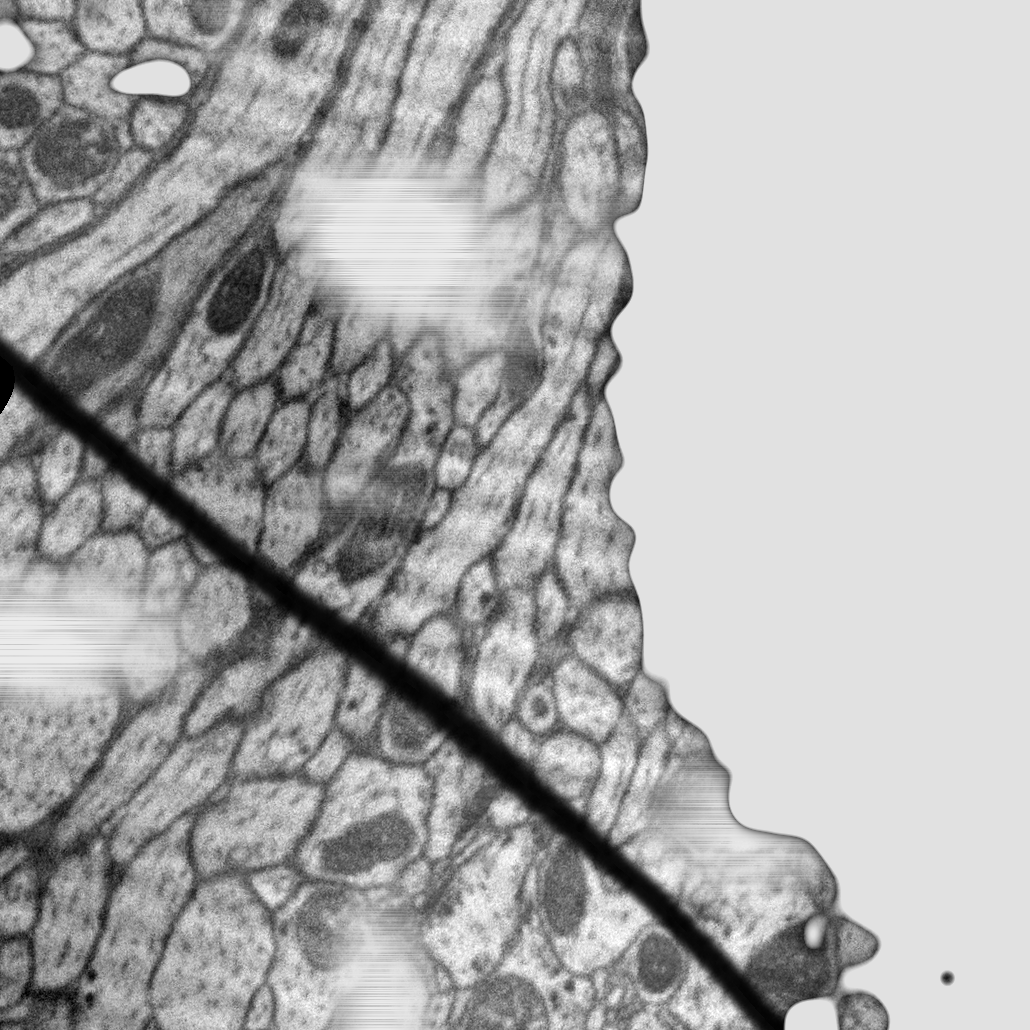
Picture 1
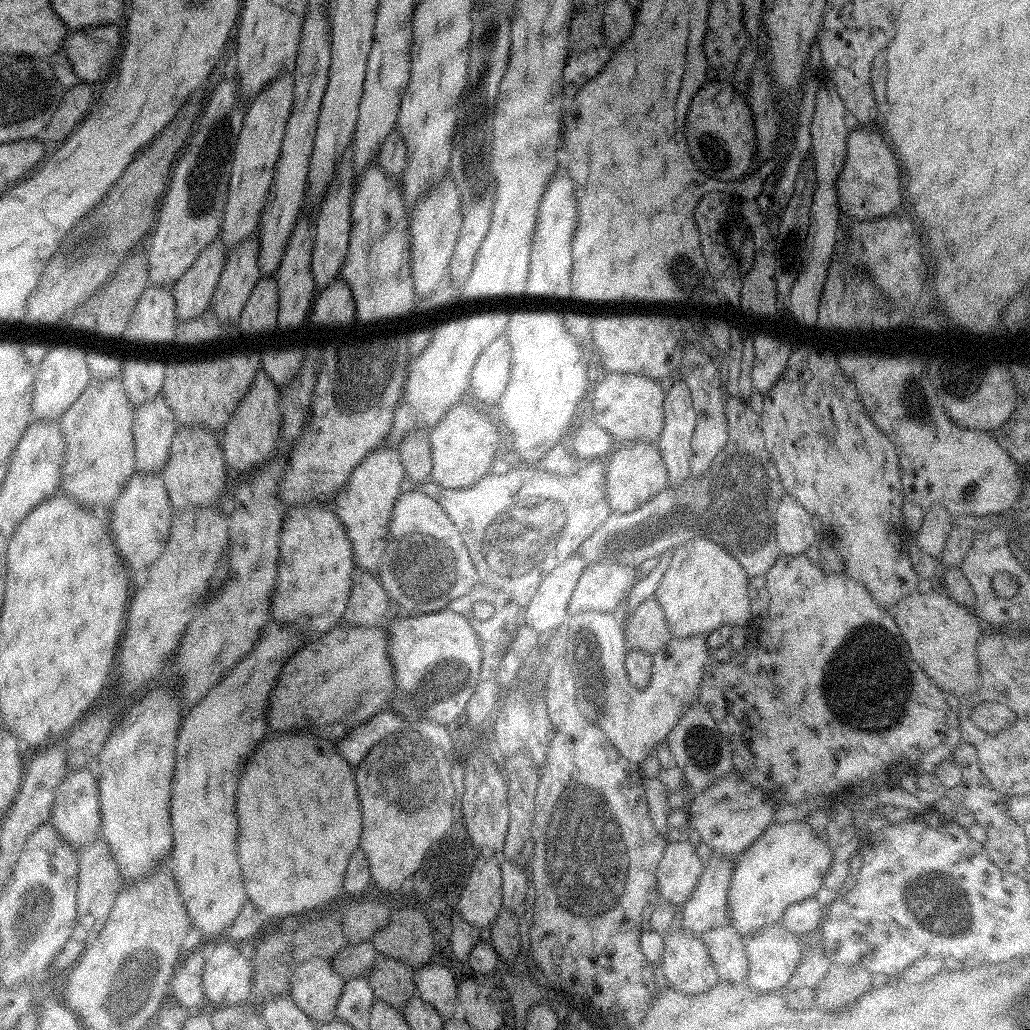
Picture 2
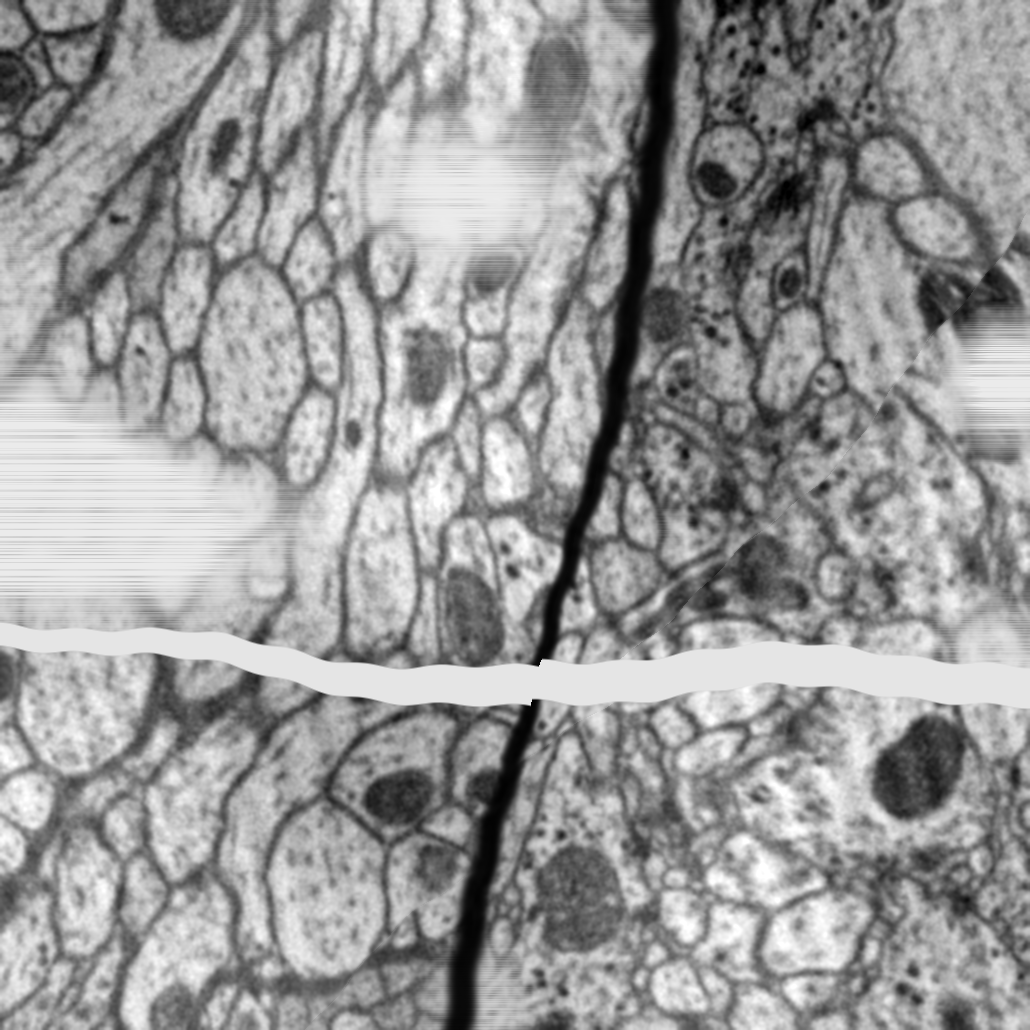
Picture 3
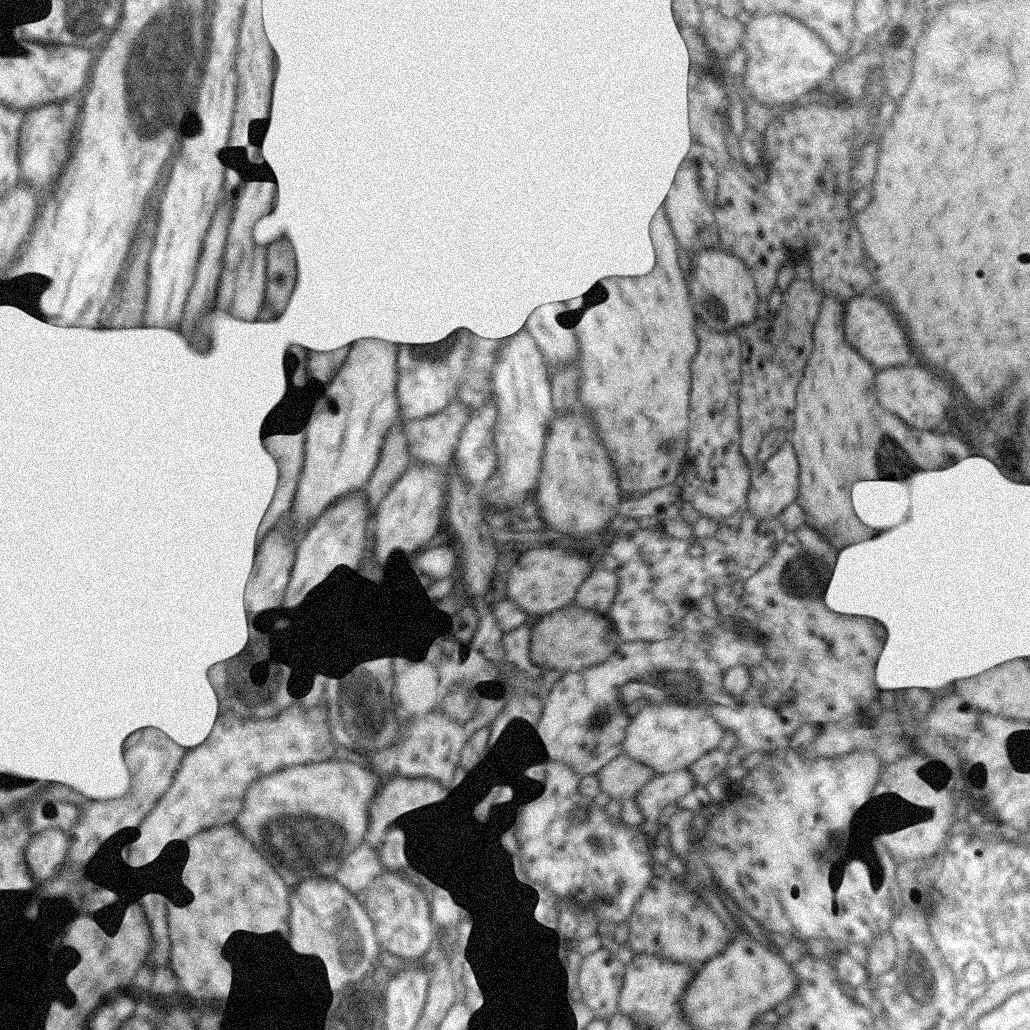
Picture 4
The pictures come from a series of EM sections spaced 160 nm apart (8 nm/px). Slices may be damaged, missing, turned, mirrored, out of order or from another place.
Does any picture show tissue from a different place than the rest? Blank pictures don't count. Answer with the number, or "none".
none

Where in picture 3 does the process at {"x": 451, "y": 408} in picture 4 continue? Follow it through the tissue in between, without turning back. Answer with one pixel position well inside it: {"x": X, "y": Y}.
{"x": 483, "y": 358}

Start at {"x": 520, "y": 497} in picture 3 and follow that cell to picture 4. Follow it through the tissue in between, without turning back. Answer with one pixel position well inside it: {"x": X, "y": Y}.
{"x": 410, "y": 508}

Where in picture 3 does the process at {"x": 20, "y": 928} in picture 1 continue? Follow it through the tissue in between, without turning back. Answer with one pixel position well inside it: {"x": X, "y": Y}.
{"x": 123, "y": 833}

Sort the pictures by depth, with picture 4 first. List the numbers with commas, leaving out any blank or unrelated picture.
4, 3, 2, 1

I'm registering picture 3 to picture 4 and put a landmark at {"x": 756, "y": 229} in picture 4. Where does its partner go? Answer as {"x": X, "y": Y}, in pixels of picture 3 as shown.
{"x": 789, "y": 97}

